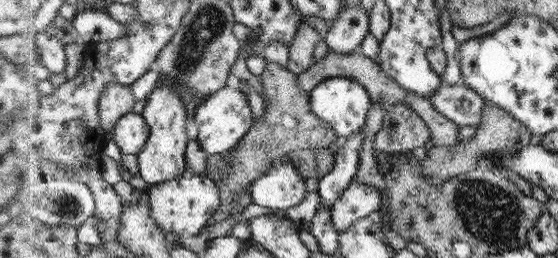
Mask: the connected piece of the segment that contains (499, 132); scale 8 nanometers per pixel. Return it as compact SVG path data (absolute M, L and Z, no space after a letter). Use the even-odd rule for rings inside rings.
M483 99L483 121L477 123L475 136L469 140L463 140L456 147L434 146L429 149L427 157L422 159L420 165L421 176L427 184L438 185L451 177L462 175L477 169L478 161L484 155L515 154L535 140L532 131L525 127L520 120L515 119L504 108L497 107L495 103Z

